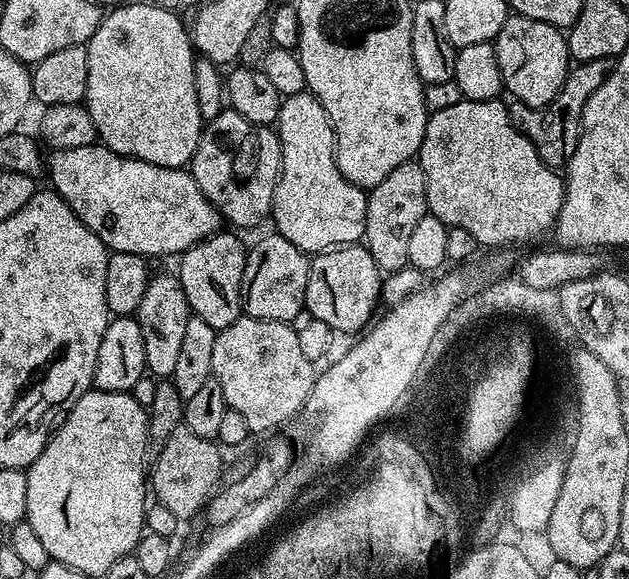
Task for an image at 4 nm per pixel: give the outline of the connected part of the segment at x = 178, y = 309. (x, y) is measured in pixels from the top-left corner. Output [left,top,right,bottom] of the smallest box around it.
[137,272,191,378]

